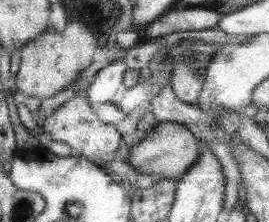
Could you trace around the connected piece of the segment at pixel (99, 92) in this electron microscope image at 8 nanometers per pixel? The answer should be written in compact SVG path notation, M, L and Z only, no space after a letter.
M121 59L103 67L87 87L85 97L87 97L89 105L99 105L99 103L115 100L126 69L127 67Z

